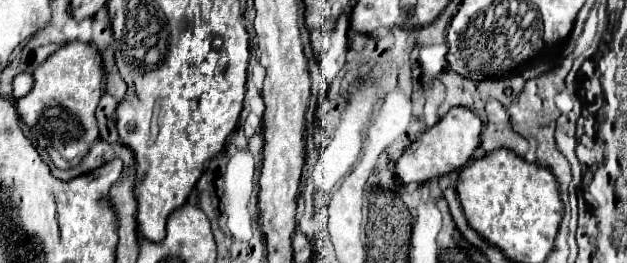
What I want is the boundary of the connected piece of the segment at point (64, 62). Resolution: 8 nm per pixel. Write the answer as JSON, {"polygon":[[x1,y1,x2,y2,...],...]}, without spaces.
{"polygon":[[69,42,51,54,33,76,35,86,27,96,17,100,17,112,53,164,61,170,73,168,87,154,89,146,99,140,95,108,101,98,103,82,101,54,93,44]]}

